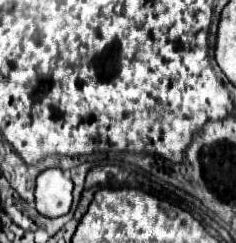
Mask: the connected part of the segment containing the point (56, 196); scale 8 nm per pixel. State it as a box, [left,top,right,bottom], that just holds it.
[35,169,73,217]

